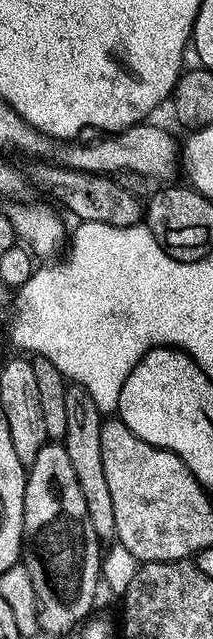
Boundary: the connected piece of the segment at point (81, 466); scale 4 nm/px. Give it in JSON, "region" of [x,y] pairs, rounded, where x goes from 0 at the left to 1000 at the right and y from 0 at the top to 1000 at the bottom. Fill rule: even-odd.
{"region":[[[352,599],[324,601],[310,607],[310,681],[291,685],[291,693],[310,700],[310,712],[329,712],[347,743],[366,743],[366,762],[385,762],[385,781],[404,781],[423,818],[474,848],[507,850],[507,845],[521,848],[545,839],[545,818],[535,781],[516,781],[516,762],[498,756],[498,737],[479,731],[488,660],[469,638],[441,631],[441,624],[423,624],[423,612]]]}

